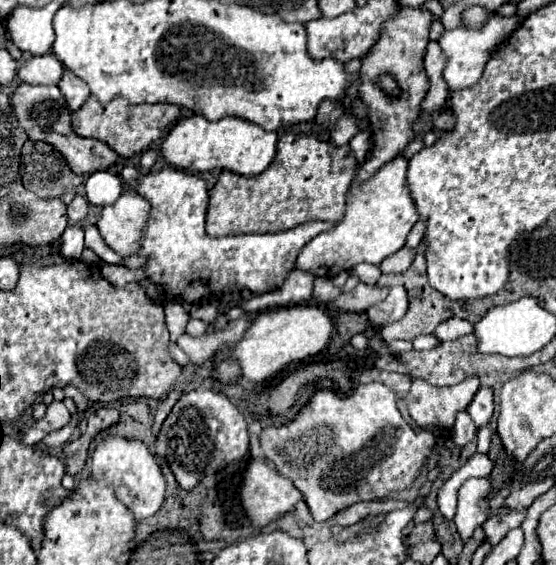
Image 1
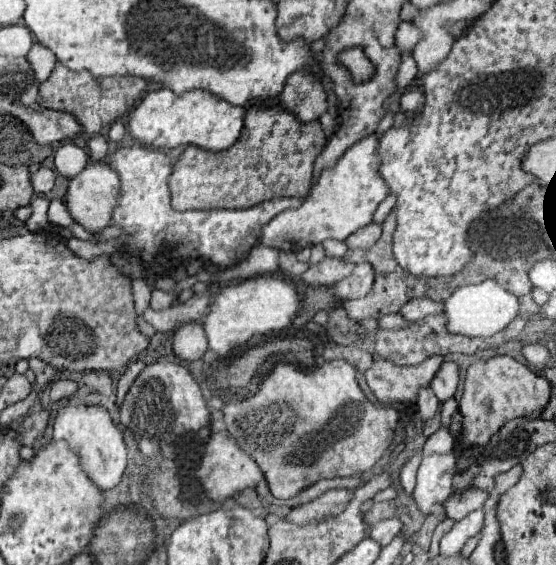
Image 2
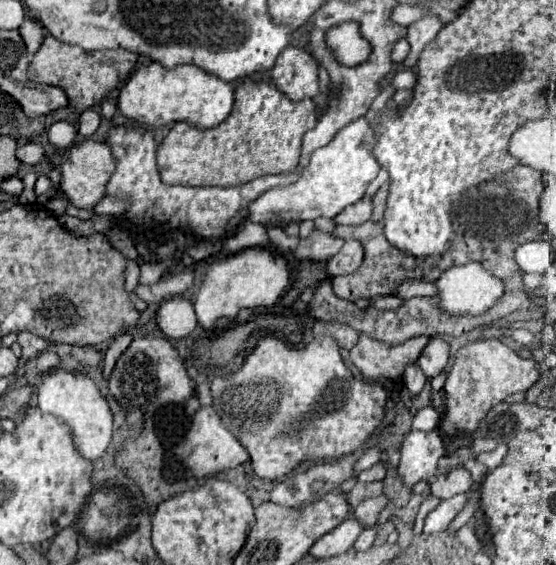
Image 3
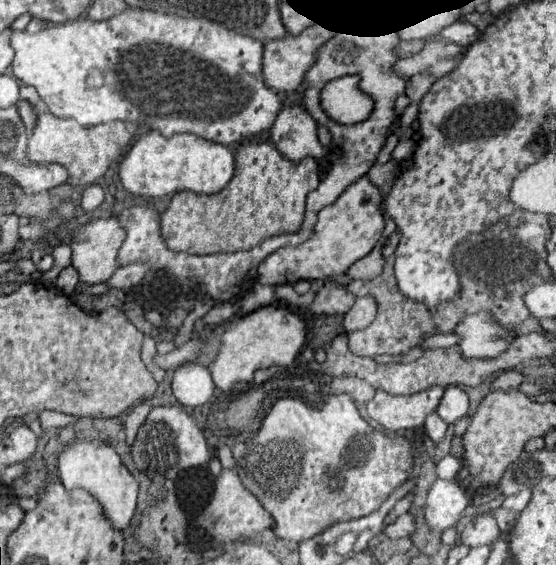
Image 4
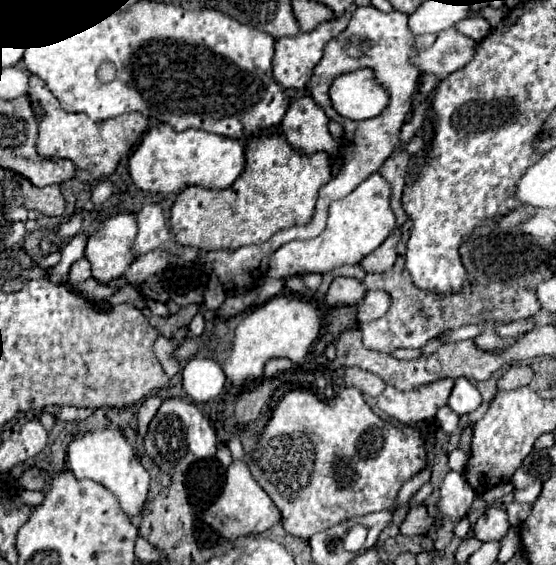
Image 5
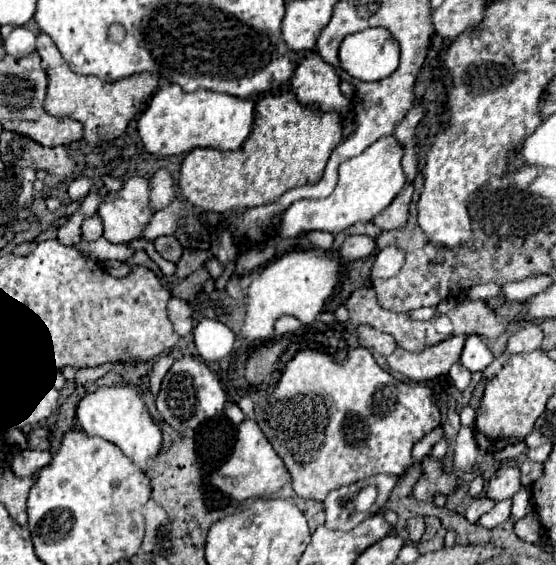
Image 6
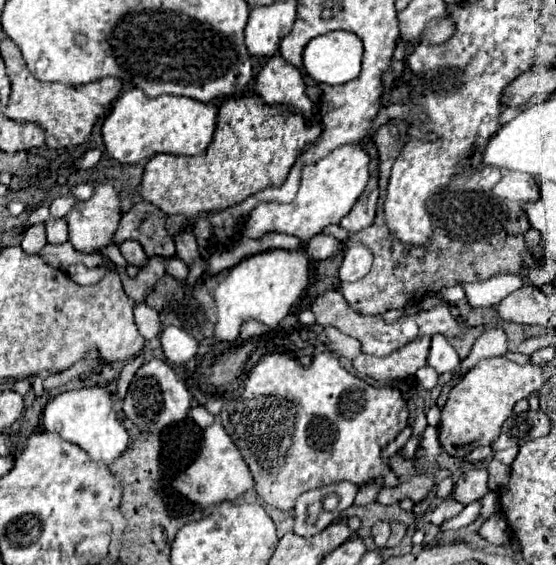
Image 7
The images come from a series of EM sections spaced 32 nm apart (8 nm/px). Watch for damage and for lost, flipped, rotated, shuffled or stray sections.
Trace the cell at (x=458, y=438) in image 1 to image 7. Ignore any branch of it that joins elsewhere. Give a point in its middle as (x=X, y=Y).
(x=426, y=375)

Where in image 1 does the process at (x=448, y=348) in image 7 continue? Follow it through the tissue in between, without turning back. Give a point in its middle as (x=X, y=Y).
(x=482, y=408)

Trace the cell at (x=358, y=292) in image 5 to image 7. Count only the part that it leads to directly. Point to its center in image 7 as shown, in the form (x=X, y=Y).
(x=320, y=247)

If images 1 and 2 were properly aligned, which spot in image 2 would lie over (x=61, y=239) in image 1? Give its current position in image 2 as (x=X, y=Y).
(x=27, y=210)

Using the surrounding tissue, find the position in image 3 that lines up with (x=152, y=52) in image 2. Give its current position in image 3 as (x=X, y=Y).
(x=144, y=27)

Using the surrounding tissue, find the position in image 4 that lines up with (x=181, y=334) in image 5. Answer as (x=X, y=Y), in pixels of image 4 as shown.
(x=170, y=340)

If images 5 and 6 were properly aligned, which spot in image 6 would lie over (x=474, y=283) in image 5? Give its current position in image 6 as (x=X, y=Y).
(x=485, y=243)

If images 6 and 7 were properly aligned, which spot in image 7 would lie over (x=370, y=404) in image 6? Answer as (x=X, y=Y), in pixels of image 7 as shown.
(x=336, y=407)

